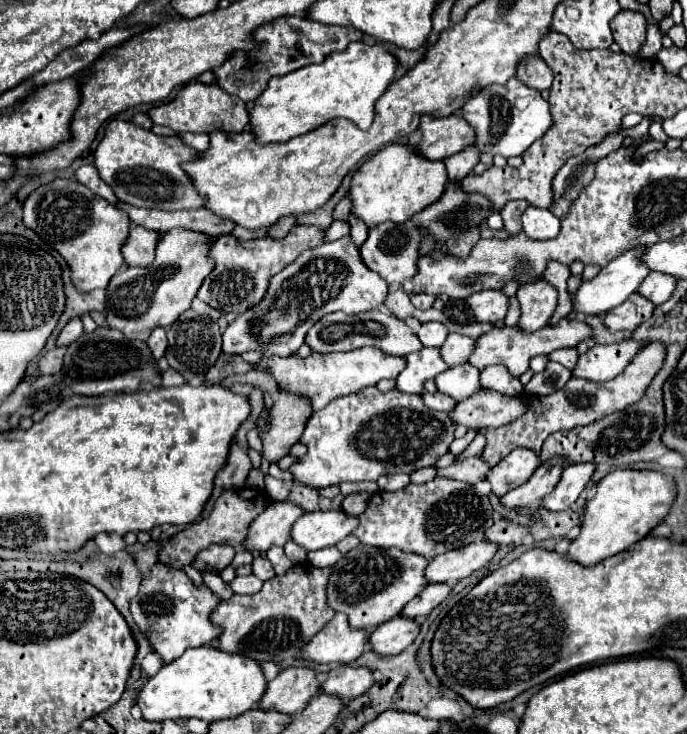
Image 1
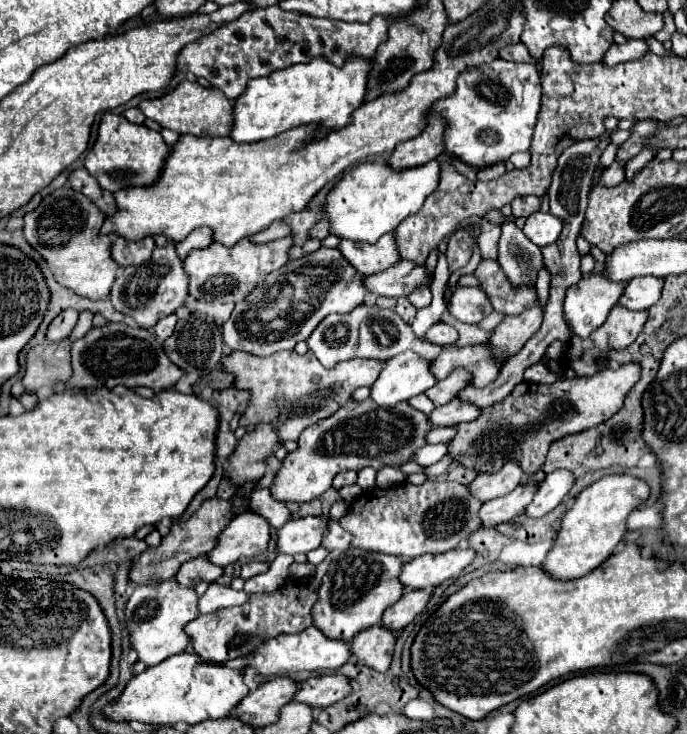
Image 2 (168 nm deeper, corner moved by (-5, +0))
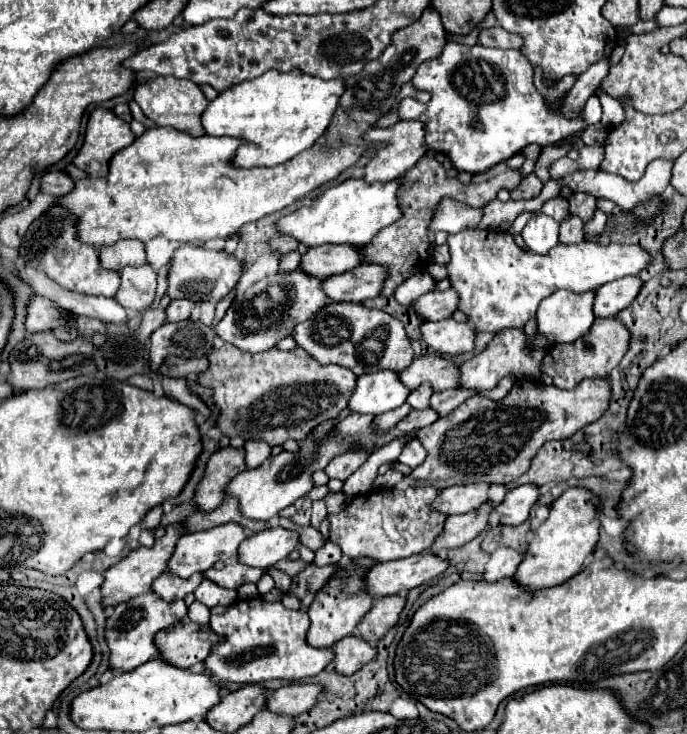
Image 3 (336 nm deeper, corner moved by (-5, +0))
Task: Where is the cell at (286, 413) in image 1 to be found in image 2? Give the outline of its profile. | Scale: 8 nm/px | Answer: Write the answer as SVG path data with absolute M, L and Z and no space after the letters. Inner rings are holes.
M260 424L254 432L246 434L234 454L230 456L228 476L234 484L244 484L248 480L260 480L266 472L266 460L282 444L272 424Z

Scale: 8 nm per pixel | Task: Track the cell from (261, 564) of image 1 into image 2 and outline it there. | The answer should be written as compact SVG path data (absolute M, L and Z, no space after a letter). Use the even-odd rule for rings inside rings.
M248 562L248 564L242 564L240 578L242 580L248 580L248 578L258 576L258 574L264 574L264 572L268 572L268 564L264 564L264 562Z

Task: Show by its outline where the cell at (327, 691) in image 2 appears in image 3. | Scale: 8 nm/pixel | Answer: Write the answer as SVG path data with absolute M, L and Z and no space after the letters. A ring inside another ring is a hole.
M286 684L266 698L266 710L274 714L286 714L286 716L298 716L302 712L308 712L314 704L318 694L322 692L322 686L318 684Z

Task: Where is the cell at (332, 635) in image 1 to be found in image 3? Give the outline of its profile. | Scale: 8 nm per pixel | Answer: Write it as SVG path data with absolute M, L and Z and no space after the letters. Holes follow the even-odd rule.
M260 596L256 598L246 598L246 600L236 600L224 614L212 616L210 618L210 628L218 636L224 638L222 644L214 644L210 650L210 656L204 660L204 672L214 674L220 680L236 682L236 684L258 684L264 680L302 680L308 676L316 676L322 672L330 660L332 660L332 650L318 650L310 648L306 644L306 630L308 630L308 614L304 610L288 610L284 604L278 602L264 602Z

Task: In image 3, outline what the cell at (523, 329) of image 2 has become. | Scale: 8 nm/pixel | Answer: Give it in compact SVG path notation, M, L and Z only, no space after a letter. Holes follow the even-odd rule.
M502 330L484 352L480 352L478 356L474 356L472 360L464 362L458 372L460 372L460 380L458 380L458 388L466 388L466 390L474 390L474 392L484 392L484 390L492 390L504 376L516 376L516 378L540 378L540 364L542 364L542 356L546 352L548 344L546 340L538 334L534 342L526 340L526 334L522 330Z

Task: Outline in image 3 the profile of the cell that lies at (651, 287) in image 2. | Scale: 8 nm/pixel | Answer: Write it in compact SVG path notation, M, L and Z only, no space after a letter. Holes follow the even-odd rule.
M626 276L622 280L612 280L610 284L602 284L594 298L594 316L608 318L616 316L620 310L628 308L632 300L638 296L642 288L642 280L638 276Z

